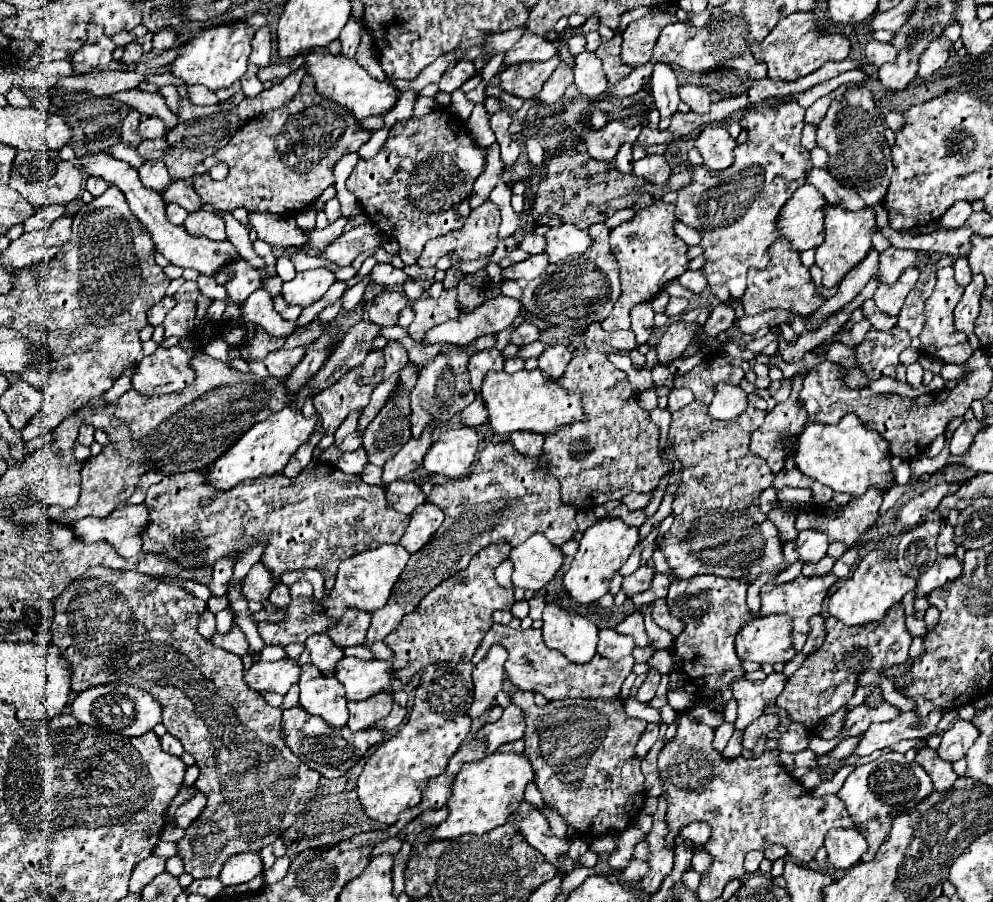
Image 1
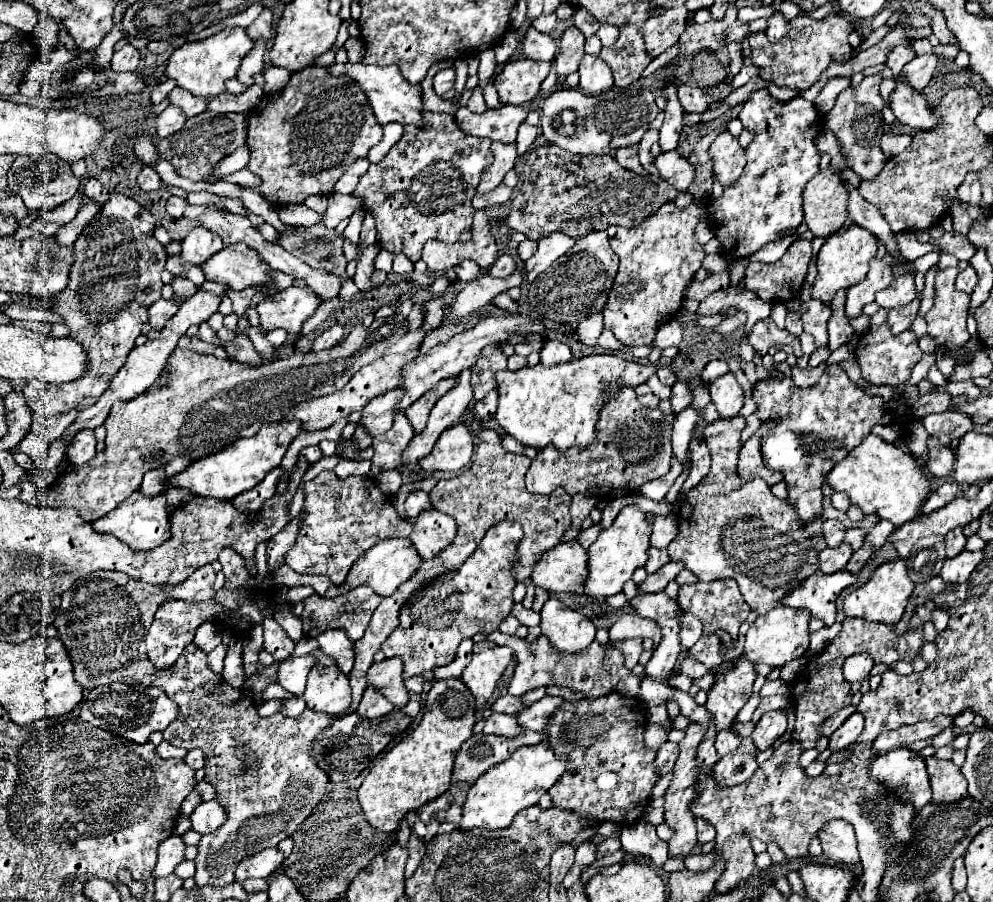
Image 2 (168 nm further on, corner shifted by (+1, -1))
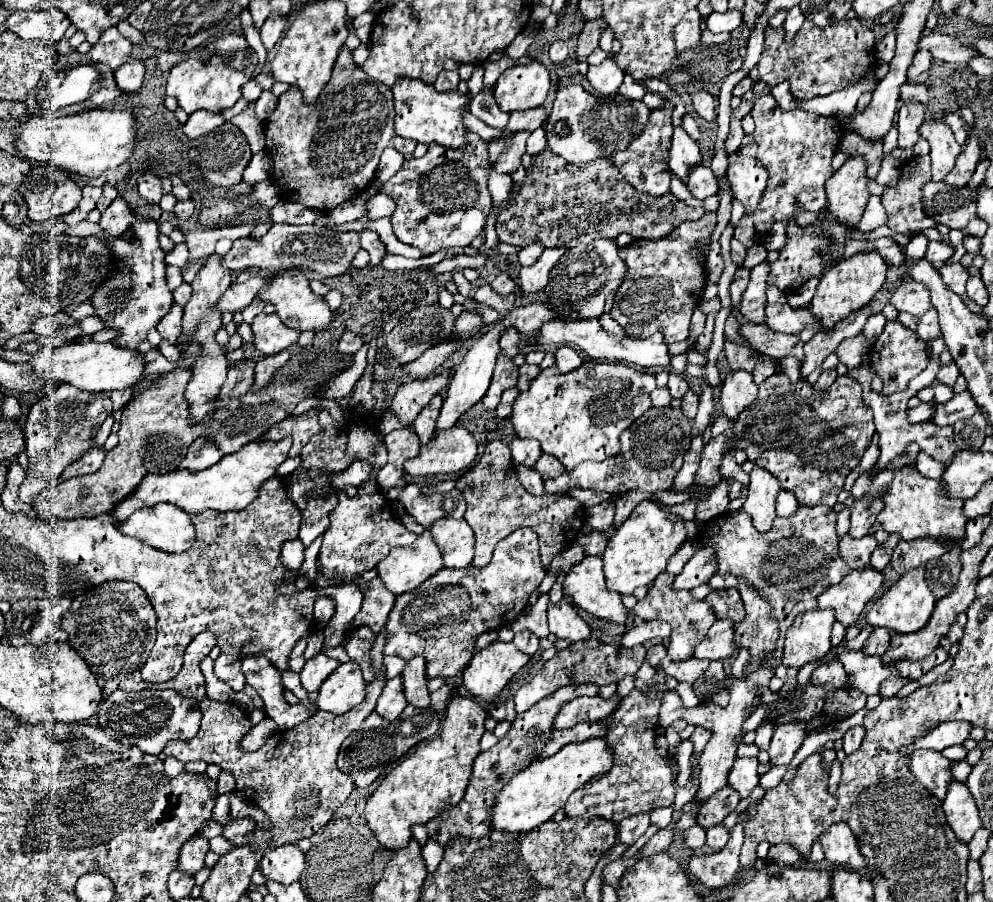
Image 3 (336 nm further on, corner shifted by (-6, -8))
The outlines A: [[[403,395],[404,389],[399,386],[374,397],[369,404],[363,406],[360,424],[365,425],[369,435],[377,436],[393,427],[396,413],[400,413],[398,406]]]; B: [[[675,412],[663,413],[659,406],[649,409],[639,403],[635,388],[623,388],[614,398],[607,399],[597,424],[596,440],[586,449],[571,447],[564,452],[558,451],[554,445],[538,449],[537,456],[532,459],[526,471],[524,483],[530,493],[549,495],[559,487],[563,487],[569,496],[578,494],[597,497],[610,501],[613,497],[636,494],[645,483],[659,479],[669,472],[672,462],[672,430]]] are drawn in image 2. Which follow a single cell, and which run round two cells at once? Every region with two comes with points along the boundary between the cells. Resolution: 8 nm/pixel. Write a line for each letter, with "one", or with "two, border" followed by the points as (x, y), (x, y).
A: one
B: one

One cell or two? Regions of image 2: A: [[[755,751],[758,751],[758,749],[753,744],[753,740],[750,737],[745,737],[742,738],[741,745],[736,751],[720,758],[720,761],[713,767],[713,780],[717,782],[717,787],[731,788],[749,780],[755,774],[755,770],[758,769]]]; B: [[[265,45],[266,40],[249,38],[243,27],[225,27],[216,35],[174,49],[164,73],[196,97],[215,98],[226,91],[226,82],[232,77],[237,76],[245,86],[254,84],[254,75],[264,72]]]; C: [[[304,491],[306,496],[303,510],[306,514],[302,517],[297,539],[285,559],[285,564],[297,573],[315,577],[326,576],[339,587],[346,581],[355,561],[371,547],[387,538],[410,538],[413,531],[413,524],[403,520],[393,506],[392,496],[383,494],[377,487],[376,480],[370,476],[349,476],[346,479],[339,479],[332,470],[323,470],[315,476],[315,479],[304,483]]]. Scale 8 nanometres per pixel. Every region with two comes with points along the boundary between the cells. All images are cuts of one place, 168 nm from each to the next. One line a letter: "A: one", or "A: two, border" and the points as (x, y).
A: one
B: two, border (254, 39), (253, 46), (241, 60), (236, 72), (237, 75)
C: one

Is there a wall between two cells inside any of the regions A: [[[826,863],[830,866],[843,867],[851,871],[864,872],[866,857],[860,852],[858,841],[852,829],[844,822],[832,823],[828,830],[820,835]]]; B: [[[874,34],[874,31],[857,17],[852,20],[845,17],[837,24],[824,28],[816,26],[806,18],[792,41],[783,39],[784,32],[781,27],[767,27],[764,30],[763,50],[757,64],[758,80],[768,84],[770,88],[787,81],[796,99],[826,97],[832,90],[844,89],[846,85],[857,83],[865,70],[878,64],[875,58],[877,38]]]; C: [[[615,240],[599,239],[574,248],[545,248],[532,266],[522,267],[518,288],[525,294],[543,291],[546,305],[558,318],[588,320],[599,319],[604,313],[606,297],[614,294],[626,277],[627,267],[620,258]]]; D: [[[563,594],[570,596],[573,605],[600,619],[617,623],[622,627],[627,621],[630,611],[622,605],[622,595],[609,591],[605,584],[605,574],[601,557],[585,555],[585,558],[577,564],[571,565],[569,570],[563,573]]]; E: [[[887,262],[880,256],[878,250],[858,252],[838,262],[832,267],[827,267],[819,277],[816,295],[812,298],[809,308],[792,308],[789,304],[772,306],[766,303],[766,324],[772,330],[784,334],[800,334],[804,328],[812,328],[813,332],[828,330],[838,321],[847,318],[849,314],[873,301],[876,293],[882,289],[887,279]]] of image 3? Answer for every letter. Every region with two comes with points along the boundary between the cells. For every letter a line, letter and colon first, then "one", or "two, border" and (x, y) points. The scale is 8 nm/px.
A: one
B: one
C: two, border (567, 249), (549, 271), (548, 281), (542, 288), (543, 290)
D: one
E: two, border (809, 306), (809, 310), (819, 319), (823, 328)

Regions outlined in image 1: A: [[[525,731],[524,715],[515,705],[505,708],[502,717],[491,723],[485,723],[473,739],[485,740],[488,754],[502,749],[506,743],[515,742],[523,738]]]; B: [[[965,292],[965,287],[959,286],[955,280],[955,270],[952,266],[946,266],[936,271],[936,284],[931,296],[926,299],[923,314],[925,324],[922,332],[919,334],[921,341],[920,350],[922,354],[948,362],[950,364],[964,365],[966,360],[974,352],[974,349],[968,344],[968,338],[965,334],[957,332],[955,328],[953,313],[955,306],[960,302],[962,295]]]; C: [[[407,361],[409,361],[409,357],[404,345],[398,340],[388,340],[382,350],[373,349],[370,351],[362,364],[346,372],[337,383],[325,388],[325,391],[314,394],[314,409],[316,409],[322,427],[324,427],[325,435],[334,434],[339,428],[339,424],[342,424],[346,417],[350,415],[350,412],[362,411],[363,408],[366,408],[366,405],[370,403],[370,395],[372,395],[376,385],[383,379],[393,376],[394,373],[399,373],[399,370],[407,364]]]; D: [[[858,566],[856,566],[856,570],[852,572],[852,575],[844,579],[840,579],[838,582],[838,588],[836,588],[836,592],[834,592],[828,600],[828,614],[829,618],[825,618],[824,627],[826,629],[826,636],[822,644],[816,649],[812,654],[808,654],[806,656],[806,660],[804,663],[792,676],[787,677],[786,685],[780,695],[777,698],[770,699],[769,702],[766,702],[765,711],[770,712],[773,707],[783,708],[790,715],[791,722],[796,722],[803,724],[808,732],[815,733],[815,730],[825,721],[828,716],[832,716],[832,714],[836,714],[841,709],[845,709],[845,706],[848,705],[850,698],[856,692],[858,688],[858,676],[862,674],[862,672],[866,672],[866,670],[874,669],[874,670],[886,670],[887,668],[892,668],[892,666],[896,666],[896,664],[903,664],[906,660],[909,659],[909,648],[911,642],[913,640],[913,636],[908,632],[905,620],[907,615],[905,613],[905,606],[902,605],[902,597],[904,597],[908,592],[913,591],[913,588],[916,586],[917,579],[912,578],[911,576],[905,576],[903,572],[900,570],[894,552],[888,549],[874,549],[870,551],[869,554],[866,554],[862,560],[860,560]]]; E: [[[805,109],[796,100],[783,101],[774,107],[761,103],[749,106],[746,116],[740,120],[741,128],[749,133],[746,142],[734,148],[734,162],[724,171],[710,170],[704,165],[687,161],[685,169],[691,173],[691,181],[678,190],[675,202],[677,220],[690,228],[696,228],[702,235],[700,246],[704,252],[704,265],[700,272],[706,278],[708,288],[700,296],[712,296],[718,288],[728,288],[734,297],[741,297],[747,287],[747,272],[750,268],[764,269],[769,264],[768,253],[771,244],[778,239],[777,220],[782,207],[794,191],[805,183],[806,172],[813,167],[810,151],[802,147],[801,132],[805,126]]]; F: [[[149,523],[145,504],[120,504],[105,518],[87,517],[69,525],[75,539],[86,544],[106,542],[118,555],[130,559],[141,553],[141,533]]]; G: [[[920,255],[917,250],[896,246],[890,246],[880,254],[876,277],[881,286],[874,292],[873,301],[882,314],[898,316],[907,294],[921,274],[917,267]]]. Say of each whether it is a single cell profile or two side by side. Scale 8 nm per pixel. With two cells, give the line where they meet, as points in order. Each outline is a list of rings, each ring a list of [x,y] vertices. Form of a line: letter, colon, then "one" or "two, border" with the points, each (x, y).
A: one
B: one
C: two, border (382, 350), (384, 361), (382, 369), (383, 378)
D: two, border (900, 603), (891, 606), (880, 620), (859, 625), (847, 625), (839, 619), (830, 617)
E: one
F: one
G: two, border (916, 267), (908, 267), (893, 282), (881, 284)

